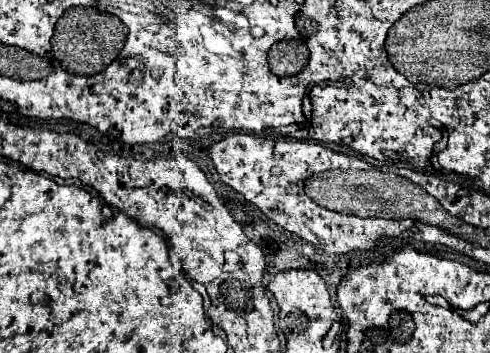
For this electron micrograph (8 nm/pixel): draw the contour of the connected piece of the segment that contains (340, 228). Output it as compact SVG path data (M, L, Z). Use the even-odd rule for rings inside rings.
M231 134L209 148L209 154L215 162L215 168L221 176L221 182L237 190L245 196L247 202L255 204L267 218L285 230L297 234L309 244L333 250L333 254L345 254L349 250L369 250L375 246L379 236L395 236L395 222L382 218L360 218L349 214L335 214L313 202L305 194L305 180L313 174L327 172L333 168L341 170L367 170L371 164L357 158L347 156L335 150L329 150L315 142L285 142L285 140L263 140L251 134ZM373 224L380 224L379 228Z

